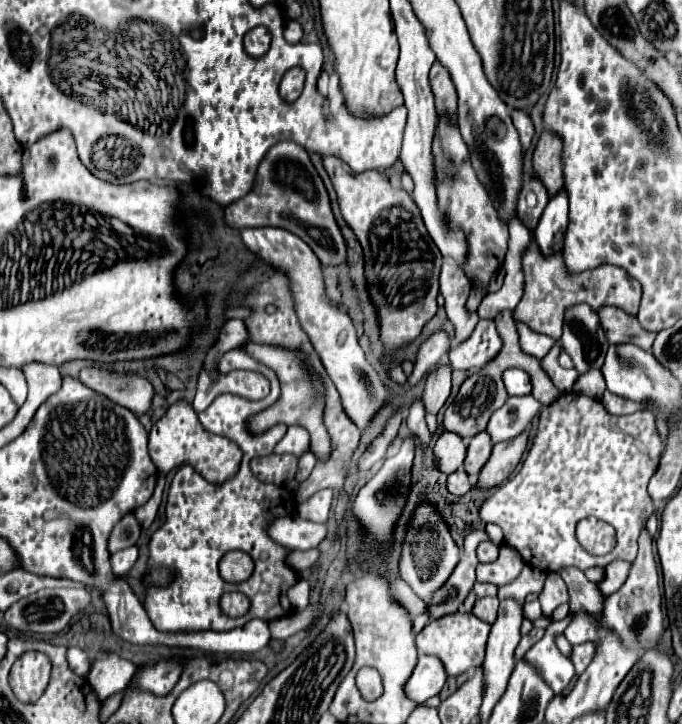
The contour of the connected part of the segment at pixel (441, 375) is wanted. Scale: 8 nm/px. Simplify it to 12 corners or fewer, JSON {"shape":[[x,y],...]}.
{"shape":[[442,365],[426,381],[426,413],[438,415],[450,395],[450,367]]}

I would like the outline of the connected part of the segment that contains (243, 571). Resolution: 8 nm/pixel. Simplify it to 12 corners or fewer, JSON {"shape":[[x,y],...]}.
{"shape":[[244,551],[220,559],[220,575],[228,583],[246,581],[254,561]]}

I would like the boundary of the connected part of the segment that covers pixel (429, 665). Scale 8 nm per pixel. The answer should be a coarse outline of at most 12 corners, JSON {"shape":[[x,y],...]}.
{"shape":[[418,655],[406,695],[424,703],[446,683],[438,657]]}

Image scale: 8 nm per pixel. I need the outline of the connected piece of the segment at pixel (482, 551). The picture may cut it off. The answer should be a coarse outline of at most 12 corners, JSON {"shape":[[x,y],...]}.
{"shape":[[482,541],[476,549],[480,563],[492,563],[498,547]]}

